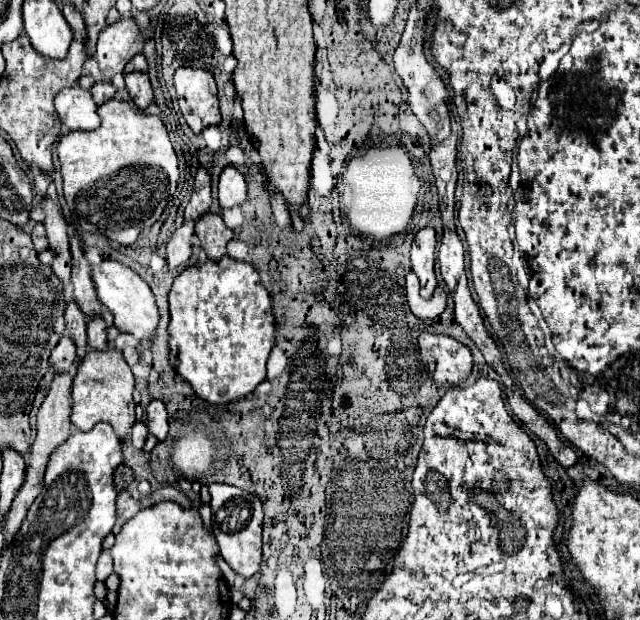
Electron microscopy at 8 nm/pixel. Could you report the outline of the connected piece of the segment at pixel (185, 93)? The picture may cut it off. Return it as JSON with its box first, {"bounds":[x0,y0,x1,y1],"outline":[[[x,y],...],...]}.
{"bounds":[174,68,220,134],"outline":[[[178,68],[174,74],[174,86],[182,116],[196,134],[208,126],[220,124],[218,88],[208,70]]]}

